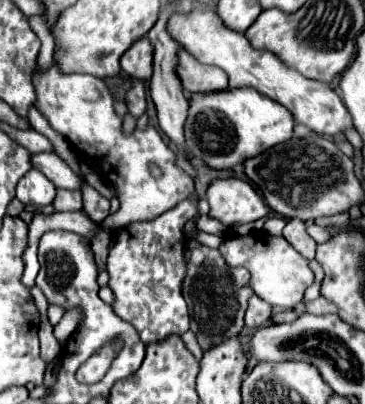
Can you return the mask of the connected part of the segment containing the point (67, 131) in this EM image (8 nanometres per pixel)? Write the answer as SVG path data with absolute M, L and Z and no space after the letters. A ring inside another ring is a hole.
M54 59L48 69L36 67L32 83L36 89L34 107L48 119L50 127L62 133L80 155L92 159L100 167L104 179L116 187L120 209L102 221L102 227L108 233L128 223L152 221L194 193L192 177L176 167L176 153L162 141L152 125L144 131L136 129L132 135L122 133L122 119L114 111L114 97L98 77L86 73L60 75ZM150 163L156 163L162 169L162 177L152 177Z

